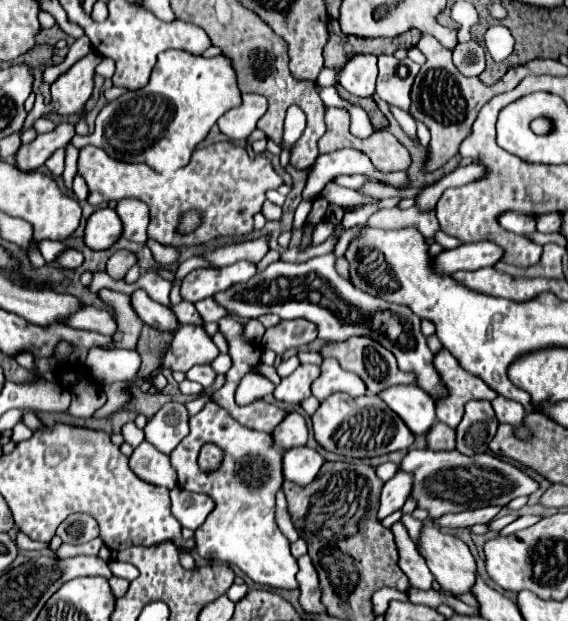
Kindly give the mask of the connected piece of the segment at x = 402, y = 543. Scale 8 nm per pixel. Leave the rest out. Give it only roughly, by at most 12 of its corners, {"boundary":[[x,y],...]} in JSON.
{"boundary":[[402,522],[392,526],[398,566],[412,586],[430,590],[434,576]]}

